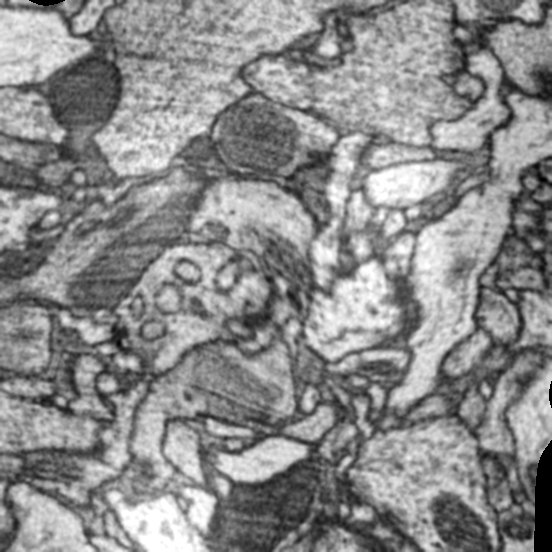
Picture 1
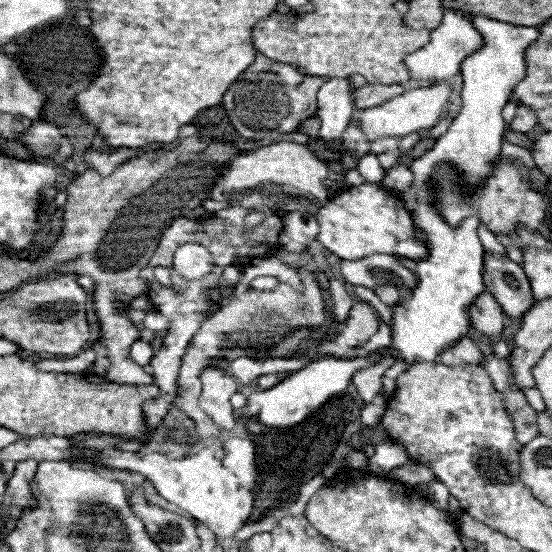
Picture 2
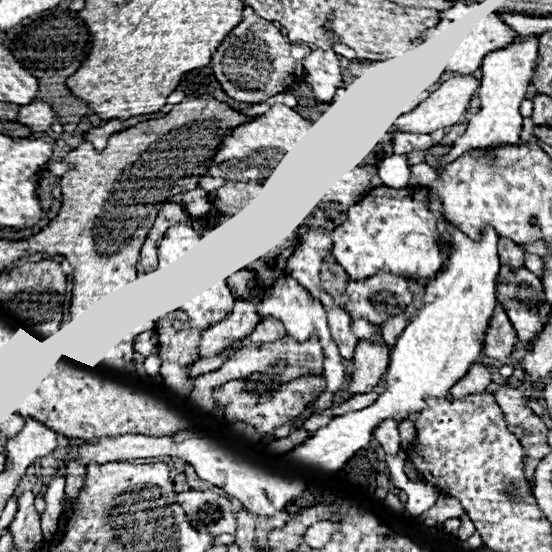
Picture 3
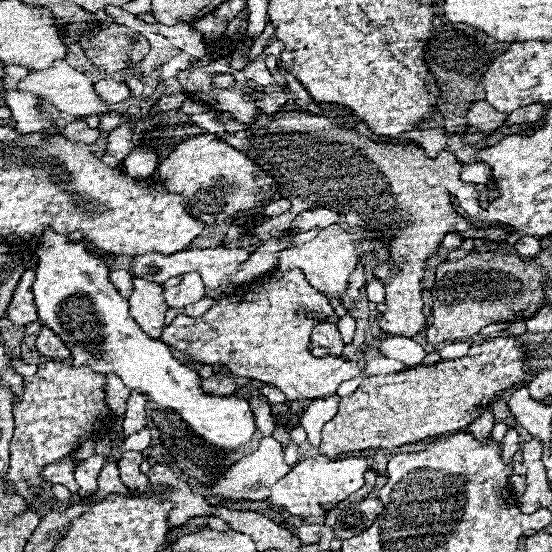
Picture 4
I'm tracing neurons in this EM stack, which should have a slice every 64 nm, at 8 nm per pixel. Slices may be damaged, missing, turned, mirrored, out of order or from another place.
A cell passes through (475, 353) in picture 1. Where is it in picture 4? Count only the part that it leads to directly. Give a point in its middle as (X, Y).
(21, 312)

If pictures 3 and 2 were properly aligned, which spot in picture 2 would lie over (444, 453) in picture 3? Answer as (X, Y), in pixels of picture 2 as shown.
(426, 421)

